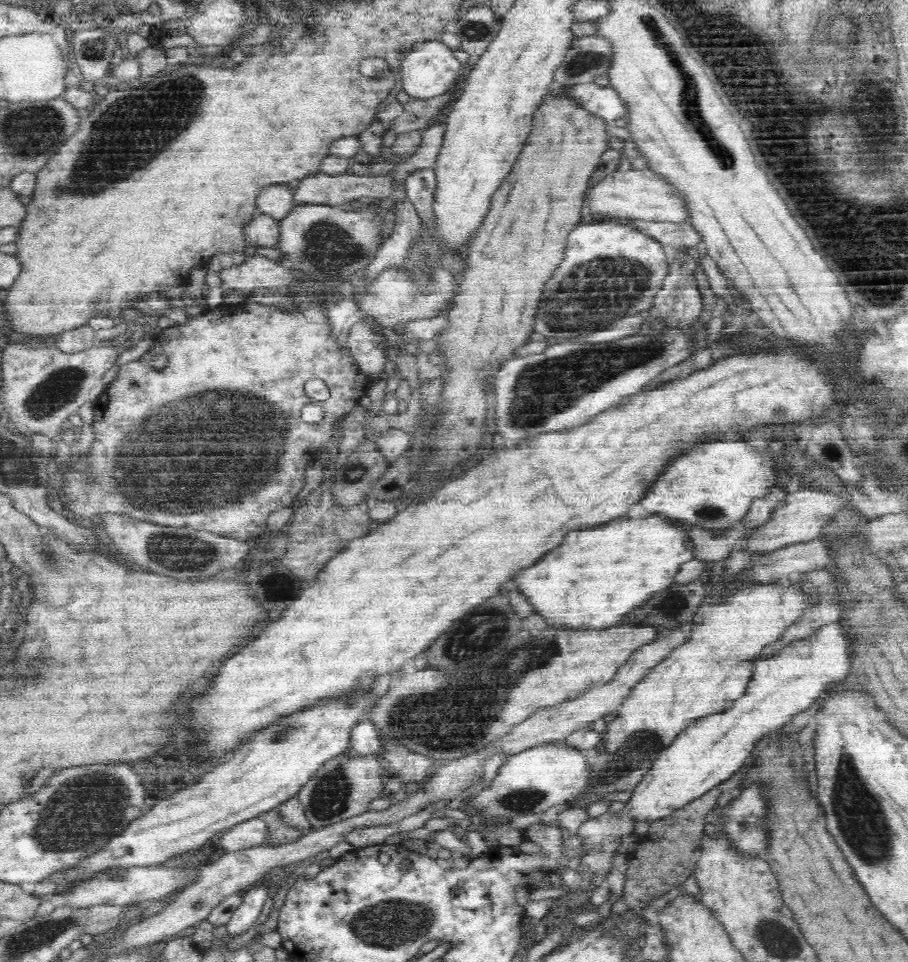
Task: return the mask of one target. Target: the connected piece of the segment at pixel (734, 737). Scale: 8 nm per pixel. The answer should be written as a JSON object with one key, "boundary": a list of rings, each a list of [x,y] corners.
{"boundary":[[[838,624],[820,628],[804,642],[810,648],[808,656],[800,656],[796,652],[796,644],[792,642],[780,653],[758,662],[744,696],[728,710],[698,719],[684,729],[668,748],[656,755],[648,772],[632,788],[628,802],[595,818],[587,817],[580,824],[575,835],[582,840],[582,856],[570,860],[562,870],[557,871],[561,887],[568,890],[556,900],[566,908],[564,917],[586,912],[586,908],[594,906],[591,896],[600,886],[596,886],[592,878],[596,874],[608,876],[612,872],[614,858],[621,853],[619,848],[623,840],[634,834],[636,824],[650,824],[669,817],[675,810],[728,780],[744,765],[760,736],[784,726],[790,716],[806,710],[820,696],[827,683],[847,676],[849,643]]]}

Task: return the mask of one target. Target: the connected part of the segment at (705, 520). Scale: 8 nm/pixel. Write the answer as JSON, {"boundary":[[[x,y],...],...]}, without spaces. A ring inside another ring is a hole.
{"boundary":[[[732,432],[704,434],[698,444],[672,456],[652,486],[644,490],[638,504],[651,515],[679,518],[687,524],[716,530],[743,520],[754,496],[766,492],[770,480],[775,484],[772,456],[760,456],[746,442],[732,440]]]}

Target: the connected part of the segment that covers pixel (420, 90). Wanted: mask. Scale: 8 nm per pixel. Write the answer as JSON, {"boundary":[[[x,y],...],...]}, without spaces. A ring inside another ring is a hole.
{"boundary":[[[436,38],[414,44],[406,52],[399,68],[402,88],[414,98],[434,98],[450,92],[464,72],[464,65],[456,59],[454,51]]]}

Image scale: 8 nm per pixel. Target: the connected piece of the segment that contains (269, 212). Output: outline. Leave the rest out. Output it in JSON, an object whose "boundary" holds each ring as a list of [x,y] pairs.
{"boundary":[[[286,184],[272,185],[259,191],[255,206],[259,214],[281,221],[293,210],[295,206],[293,198],[293,191]]]}

